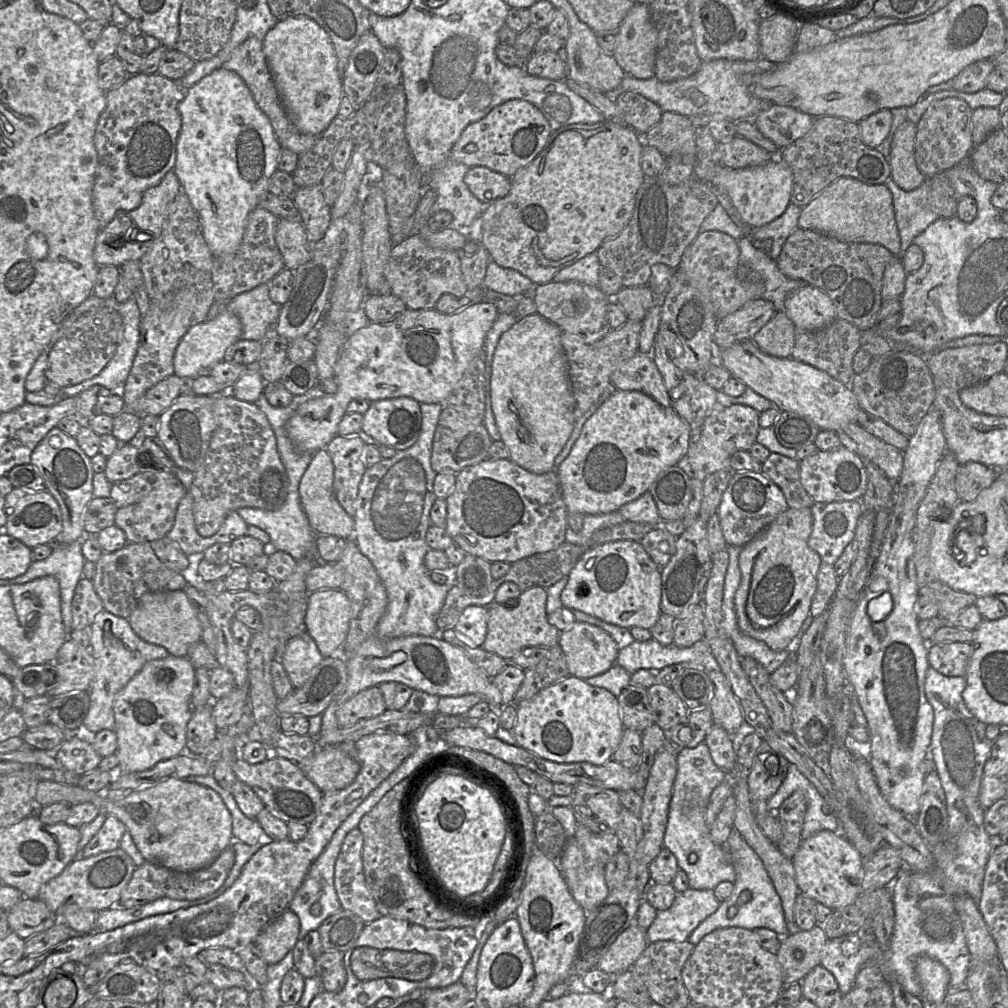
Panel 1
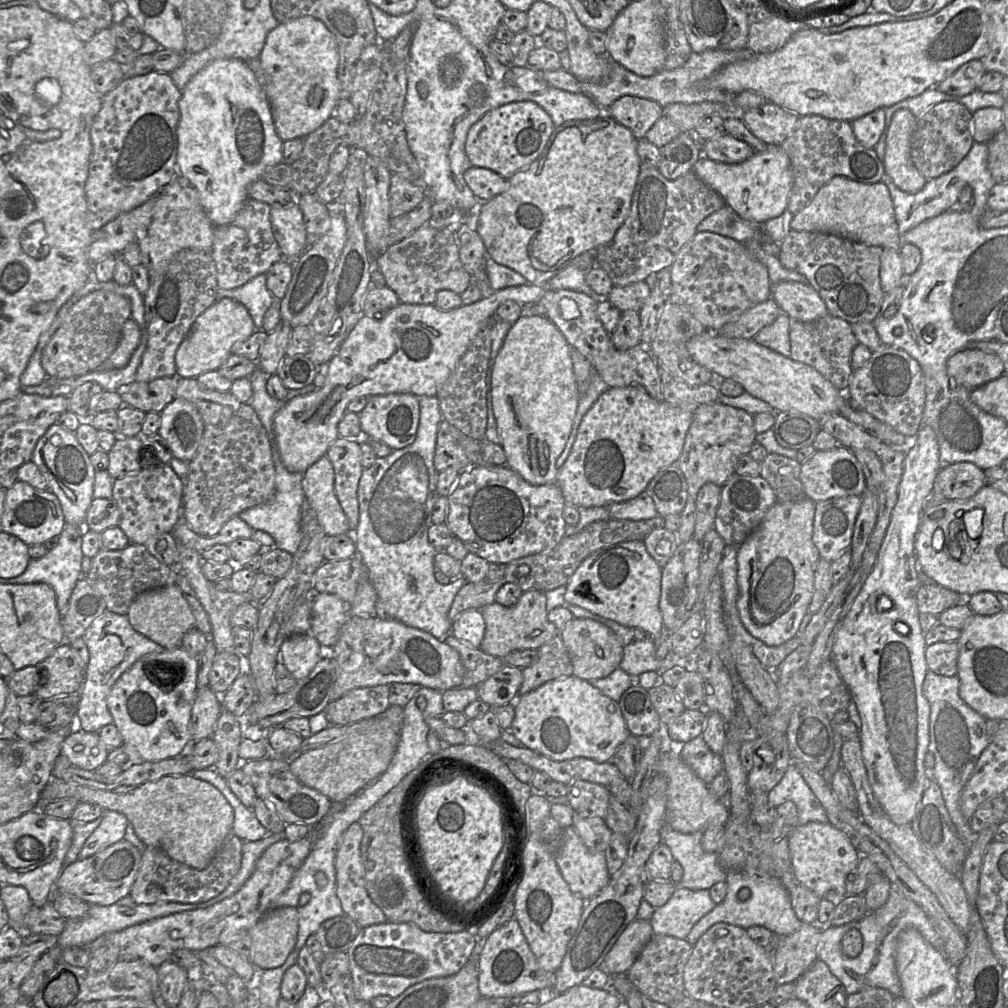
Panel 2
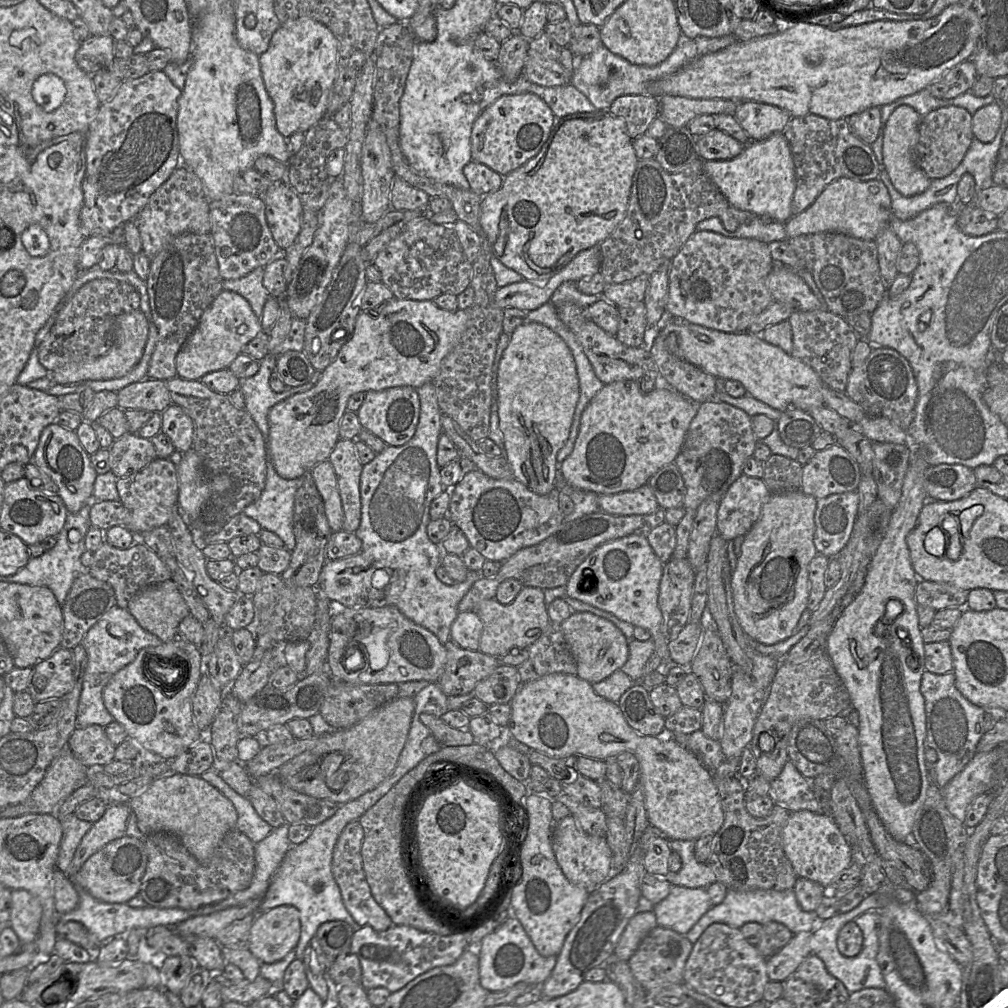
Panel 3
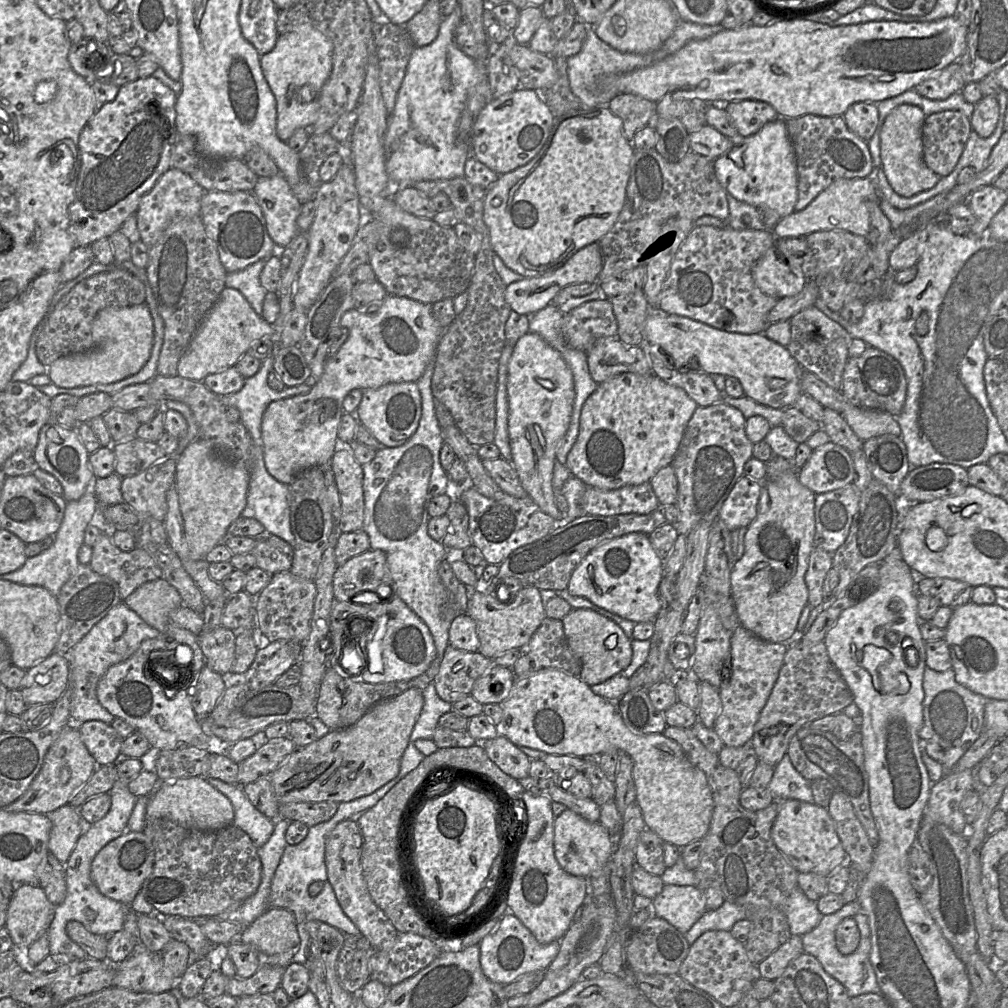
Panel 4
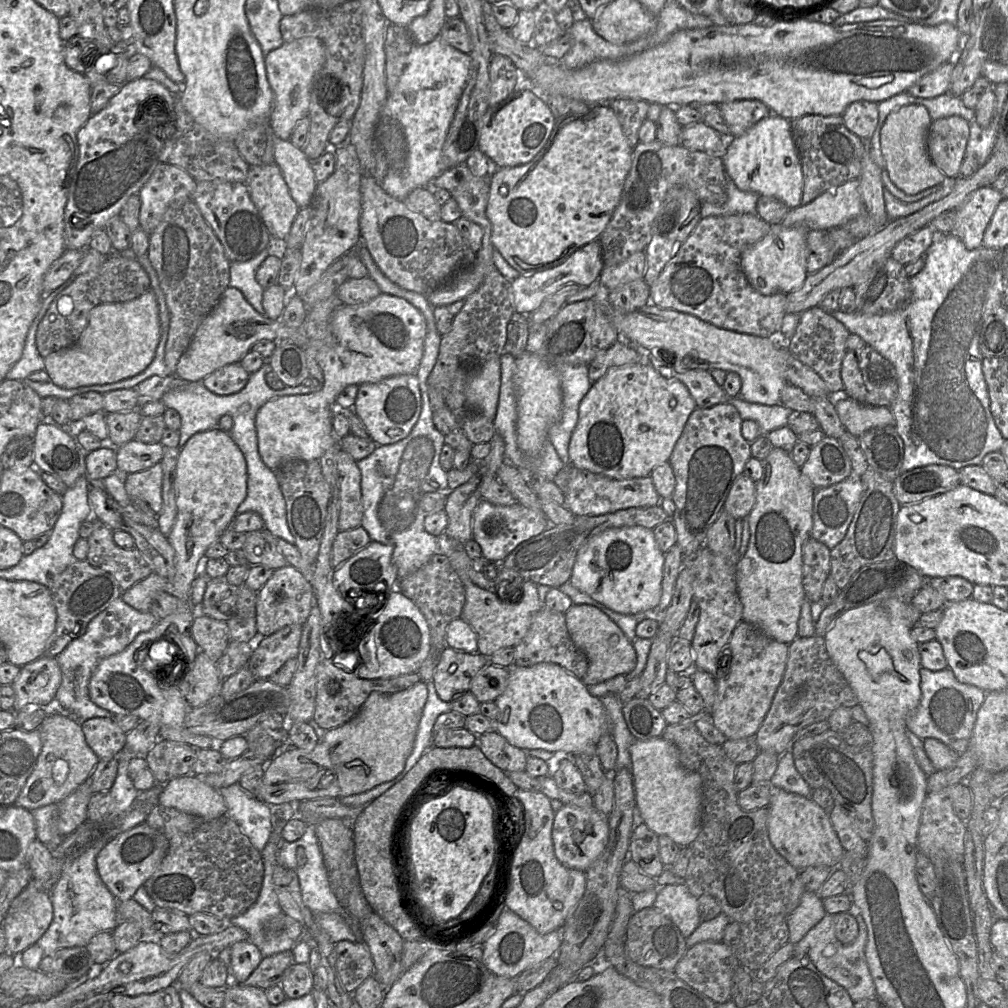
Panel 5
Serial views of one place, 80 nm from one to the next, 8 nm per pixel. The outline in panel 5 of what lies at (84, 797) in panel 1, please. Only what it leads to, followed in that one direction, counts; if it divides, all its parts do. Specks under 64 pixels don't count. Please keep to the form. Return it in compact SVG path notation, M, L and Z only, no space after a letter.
M195 774L180 776L163 784L157 805L205 819L215 819L227 814L223 796L200 781Z

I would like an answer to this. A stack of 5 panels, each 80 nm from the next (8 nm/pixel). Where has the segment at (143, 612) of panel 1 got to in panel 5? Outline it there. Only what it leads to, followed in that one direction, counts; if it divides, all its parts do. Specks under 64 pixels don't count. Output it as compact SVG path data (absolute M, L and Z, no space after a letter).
M152 573L127 591L122 592L121 598L138 611L151 612L151 605L156 594L160 591L167 591L167 581L156 573Z

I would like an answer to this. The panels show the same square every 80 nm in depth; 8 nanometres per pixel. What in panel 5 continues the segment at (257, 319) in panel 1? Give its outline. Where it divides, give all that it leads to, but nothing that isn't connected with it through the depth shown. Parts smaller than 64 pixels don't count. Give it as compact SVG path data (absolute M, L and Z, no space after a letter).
M270 235L268 245L257 256L247 261L230 262L229 286L240 290L250 305L261 315L265 315L265 310L262 305L264 288L256 281L255 273L266 259L268 253L273 250L274 244L284 243L284 240L271 237Z

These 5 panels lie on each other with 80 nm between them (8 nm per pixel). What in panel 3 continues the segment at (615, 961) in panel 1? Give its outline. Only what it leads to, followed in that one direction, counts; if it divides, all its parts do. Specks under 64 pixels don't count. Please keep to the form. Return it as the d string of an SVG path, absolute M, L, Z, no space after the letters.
M653 911L636 913L622 932L613 954L622 961L628 961L638 949L643 938L656 926Z

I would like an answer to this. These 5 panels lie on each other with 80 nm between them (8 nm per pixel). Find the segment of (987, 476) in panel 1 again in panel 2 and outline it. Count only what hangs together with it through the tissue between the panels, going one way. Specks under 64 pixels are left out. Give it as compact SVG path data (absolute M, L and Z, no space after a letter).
M959 462L942 467L936 475L933 491L940 492L947 500L967 500L986 485L985 472L970 462Z

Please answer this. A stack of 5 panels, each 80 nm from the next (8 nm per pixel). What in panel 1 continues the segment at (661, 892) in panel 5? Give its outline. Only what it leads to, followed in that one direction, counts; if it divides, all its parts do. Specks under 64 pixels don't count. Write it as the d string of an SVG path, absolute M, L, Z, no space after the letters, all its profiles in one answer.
M689 888L677 893L669 909L657 912L654 922L646 931L648 942L686 941L700 923L717 911L720 904L714 890Z

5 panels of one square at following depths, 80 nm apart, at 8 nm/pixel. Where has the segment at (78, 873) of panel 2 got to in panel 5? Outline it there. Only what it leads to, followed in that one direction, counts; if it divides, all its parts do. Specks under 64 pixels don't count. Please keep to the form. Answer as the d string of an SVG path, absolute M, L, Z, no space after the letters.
M142 823L106 843L96 857L98 874L117 901L129 900L158 869L168 847L168 839L162 832Z

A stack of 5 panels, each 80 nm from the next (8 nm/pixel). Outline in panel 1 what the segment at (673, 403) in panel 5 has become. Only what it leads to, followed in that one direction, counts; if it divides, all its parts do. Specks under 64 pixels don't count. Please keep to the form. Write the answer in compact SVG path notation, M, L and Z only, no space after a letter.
M616 390L584 423L579 438L569 455L556 468L562 496L568 513L582 515L607 514L638 499L649 488L660 472L677 465L689 448L690 426L672 408L660 406L641 391Z

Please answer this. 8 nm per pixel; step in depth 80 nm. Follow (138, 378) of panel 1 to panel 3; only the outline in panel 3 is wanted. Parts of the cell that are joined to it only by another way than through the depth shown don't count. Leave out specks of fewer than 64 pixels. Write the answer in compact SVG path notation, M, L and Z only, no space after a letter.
M187 232L175 236L150 261L146 284L158 339L147 378L169 380L177 376L176 356L197 327L204 311L223 290L222 281L210 233Z

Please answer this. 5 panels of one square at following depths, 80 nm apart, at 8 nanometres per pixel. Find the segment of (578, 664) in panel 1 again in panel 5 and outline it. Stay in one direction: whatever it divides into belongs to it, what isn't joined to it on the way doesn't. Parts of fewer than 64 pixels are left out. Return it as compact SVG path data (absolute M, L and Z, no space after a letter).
M573 604L565 613L565 619L574 645L585 654L588 660L587 673L581 679L585 685L595 685L618 675L626 675L635 668L637 655L632 641L599 608L586 604Z

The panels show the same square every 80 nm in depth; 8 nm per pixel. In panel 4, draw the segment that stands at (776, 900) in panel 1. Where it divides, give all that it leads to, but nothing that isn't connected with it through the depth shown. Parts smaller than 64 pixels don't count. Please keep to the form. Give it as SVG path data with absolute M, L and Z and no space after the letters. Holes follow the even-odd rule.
M796 887L783 903L792 935L803 936L812 931L823 915L816 901L810 900L800 888ZM725 900L718 909L707 910L685 934L685 938L689 944L693 944L707 931L730 931L737 921L744 919L747 919L746 909Z

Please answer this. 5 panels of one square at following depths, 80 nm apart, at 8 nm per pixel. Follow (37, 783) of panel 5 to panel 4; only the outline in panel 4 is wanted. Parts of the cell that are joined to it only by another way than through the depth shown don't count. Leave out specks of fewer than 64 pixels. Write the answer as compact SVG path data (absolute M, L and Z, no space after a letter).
M70 720L59 737L47 751L42 767L26 792L3 810L8 812L30 812L46 815L68 804L74 792L93 774L97 764L81 740L79 726Z

